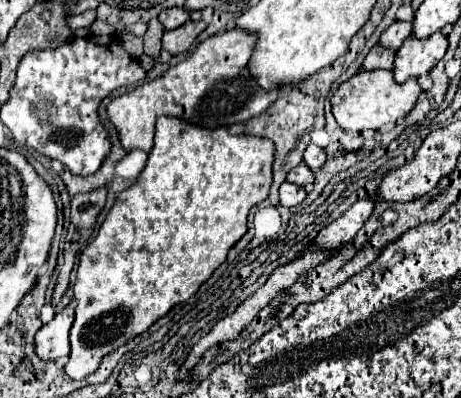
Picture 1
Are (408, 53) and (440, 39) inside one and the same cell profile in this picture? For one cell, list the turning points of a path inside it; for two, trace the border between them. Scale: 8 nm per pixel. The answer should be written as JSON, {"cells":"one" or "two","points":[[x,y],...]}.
{"cells":"one","points":[[421,56]]}

